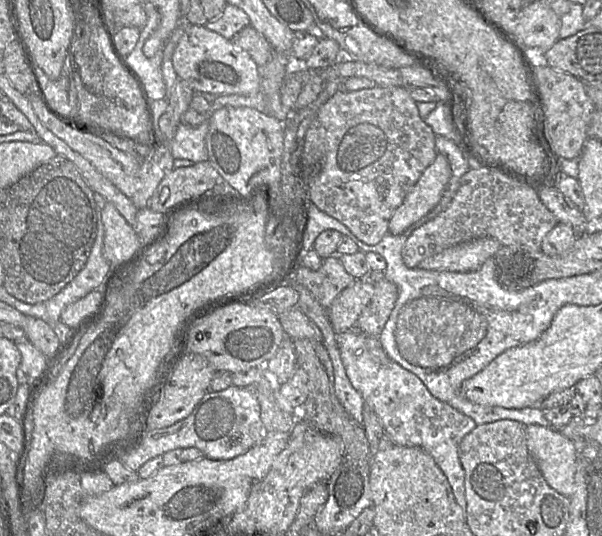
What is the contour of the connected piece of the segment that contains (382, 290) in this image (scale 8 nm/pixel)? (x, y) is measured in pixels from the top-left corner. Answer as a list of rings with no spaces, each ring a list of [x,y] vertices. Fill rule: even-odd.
[[[383,278],[374,284],[373,296],[356,323],[356,329],[366,336],[379,337],[398,298],[398,287]]]

